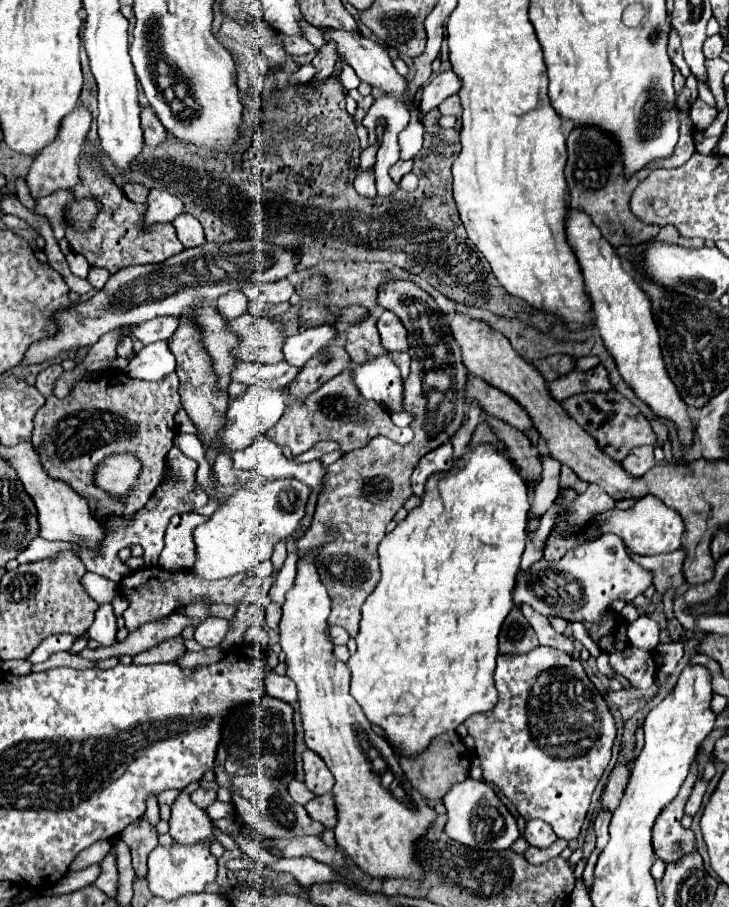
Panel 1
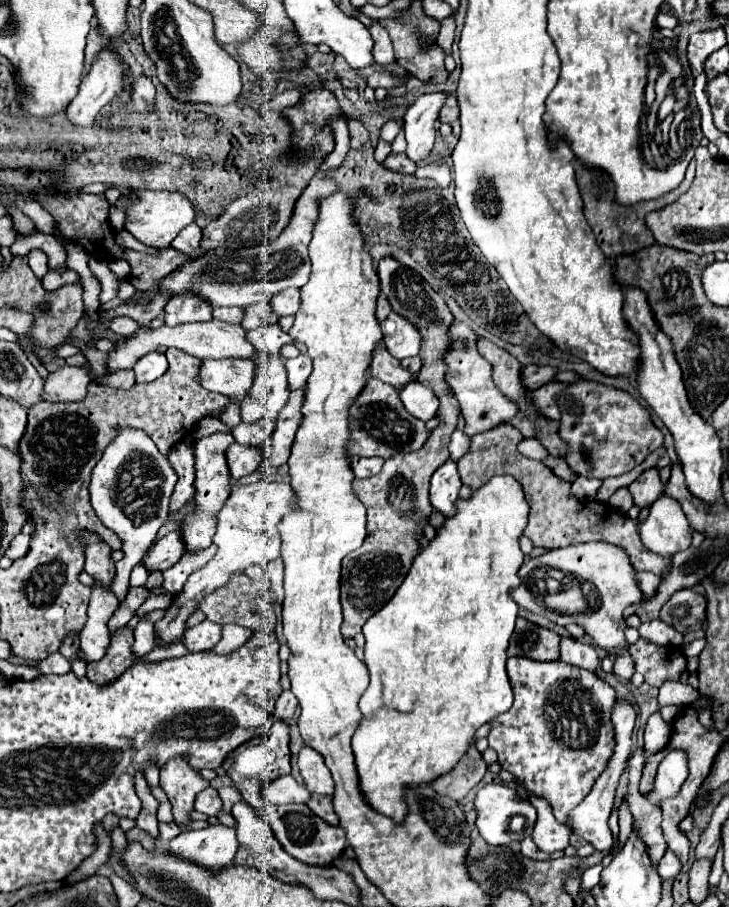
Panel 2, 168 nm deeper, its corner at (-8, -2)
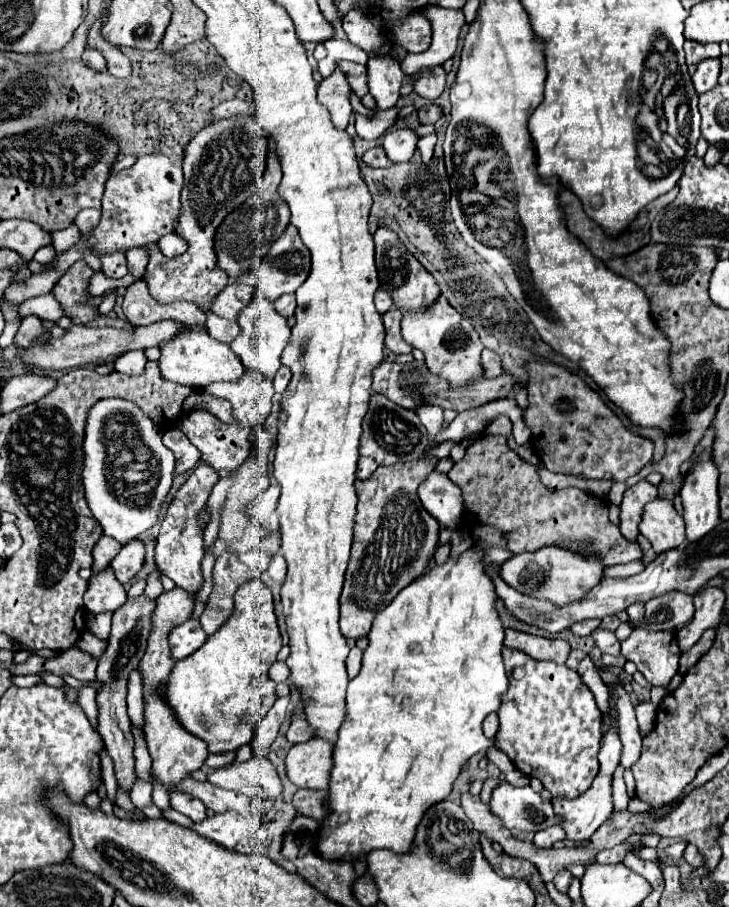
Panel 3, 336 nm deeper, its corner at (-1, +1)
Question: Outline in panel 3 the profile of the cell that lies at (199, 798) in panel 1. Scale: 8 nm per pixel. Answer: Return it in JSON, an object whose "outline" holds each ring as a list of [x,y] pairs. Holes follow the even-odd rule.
{"outline":[[[174,791],[170,795],[172,799],[172,809],[184,813],[186,817],[190,817],[194,823],[202,821],[206,817],[206,807],[200,799],[194,799],[192,795],[186,795],[186,793],[180,793],[180,791]]]}

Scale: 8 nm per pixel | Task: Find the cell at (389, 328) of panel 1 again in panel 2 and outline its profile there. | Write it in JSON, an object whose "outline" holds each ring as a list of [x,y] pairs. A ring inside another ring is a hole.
{"outline":[[[391,312],[381,322],[381,328],[385,334],[383,344],[397,360],[419,354],[419,334],[417,334],[417,328],[407,318]]]}

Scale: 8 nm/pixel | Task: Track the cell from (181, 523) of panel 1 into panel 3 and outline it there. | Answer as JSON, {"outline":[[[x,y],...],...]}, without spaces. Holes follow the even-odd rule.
{"outline":[[[134,539],[126,547],[122,547],[122,551],[110,563],[118,581],[128,583],[142,569],[144,557],[146,557],[146,547],[140,539]]]}

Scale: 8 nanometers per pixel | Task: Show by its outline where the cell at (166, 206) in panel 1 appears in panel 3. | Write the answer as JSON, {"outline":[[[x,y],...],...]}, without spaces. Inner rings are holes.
{"outline":[[[162,153],[138,157],[136,163],[120,173],[112,175],[106,181],[106,191],[102,199],[102,219],[100,225],[90,233],[82,235],[82,241],[74,245],[70,251],[54,257],[54,271],[44,271],[32,275],[24,285],[10,285],[6,289],[8,303],[24,303],[30,297],[44,295],[52,291],[54,283],[64,275],[64,271],[78,259],[82,259],[82,249],[92,247],[98,255],[112,253],[112,251],[126,251],[132,247],[142,247],[146,243],[158,243],[160,237],[174,231],[174,223],[178,223],[178,215],[182,211],[180,191],[182,191],[182,167],[170,161]]]}

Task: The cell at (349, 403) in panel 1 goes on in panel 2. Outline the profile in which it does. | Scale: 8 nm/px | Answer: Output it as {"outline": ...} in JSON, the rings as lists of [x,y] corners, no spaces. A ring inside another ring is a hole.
{"outline":[[[369,378],[365,390],[359,394],[359,398],[357,398],[357,402],[355,402],[353,410],[351,410],[351,440],[349,440],[351,456],[379,456],[379,458],[387,460],[387,458],[391,458],[391,456],[395,456],[399,452],[405,454],[405,452],[421,450],[423,444],[427,442],[427,438],[429,438],[429,432],[425,428],[425,422],[413,418],[405,410],[397,390],[393,390],[393,386],[389,386],[385,382],[379,382],[377,378]]]}

